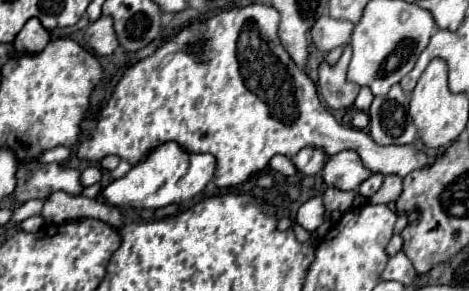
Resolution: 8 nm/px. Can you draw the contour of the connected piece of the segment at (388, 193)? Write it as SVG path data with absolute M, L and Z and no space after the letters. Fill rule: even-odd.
M387 174L383 180L383 186L379 188L379 192L369 200L373 204L389 204L395 202L401 196L401 176L397 174Z

